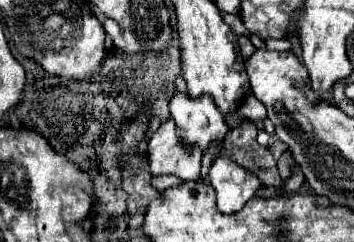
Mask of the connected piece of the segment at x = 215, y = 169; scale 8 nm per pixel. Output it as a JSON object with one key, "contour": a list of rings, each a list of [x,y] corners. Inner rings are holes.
{"contour":[[[225,155],[213,161],[207,177],[217,193],[217,209],[225,215],[237,213],[261,187],[251,171],[225,159]]]}

